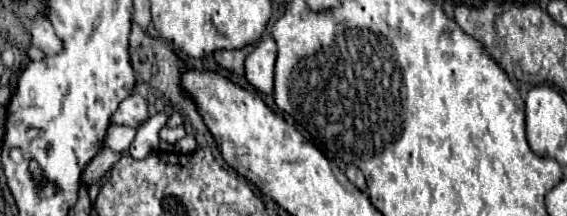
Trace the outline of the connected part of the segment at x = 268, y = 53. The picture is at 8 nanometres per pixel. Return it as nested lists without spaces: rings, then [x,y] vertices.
[[[263,34],[255,50],[245,60],[245,78],[263,94],[273,94],[277,46],[271,34]]]

